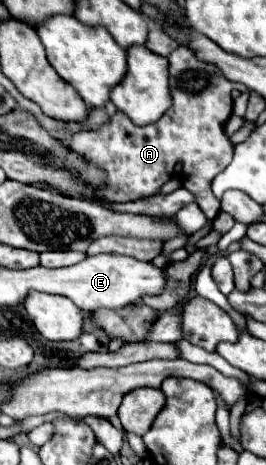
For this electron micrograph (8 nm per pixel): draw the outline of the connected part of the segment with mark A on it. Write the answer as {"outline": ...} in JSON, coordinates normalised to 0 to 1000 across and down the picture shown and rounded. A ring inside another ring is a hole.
{"outline":[[[669,101],[662,110],[639,114],[632,123],[639,131],[639,191],[647,191],[647,209],[654,222],[632,234],[632,243],[617,243],[617,252],[602,252],[602,260],[571,265],[571,269],[541,269],[541,273],[511,273],[466,243],[436,243],[406,269],[383,269],[368,277],[346,282],[308,282],[286,286],[271,295],[271,303],[256,308],[256,316],[286,329],[301,329],[308,338],[323,338],[331,346],[376,355],[383,363],[398,363],[406,372],[406,389],[391,394],[391,424],[406,432],[511,432],[534,424],[564,424],[586,419],[602,411],[602,402],[639,389],[647,381],[647,363],[662,351],[684,351],[688,402],[699,402],[722,415],[737,415],[737,428],[767,432],[737,432],[752,441],[752,449],[767,454],[767,462],[782,471],[805,471],[827,454],[827,432],[812,432],[812,424],[797,424],[797,415],[782,415],[782,394],[865,355],[872,346],[872,308],[857,303],[857,295],[842,295],[835,277],[857,260],[857,252],[872,247],[872,196],[932,196],[917,183],[902,178],[872,178],[842,166],[842,157],[774,131],[752,131],[737,123],[737,114],[707,101]]]}

